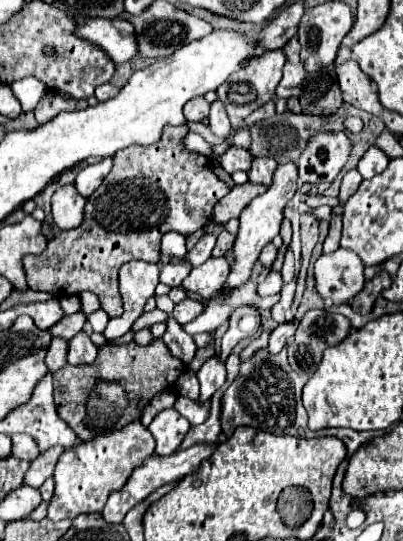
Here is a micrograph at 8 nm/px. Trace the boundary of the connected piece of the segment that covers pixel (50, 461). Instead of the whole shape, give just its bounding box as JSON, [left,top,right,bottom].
[25,446,65,488]

